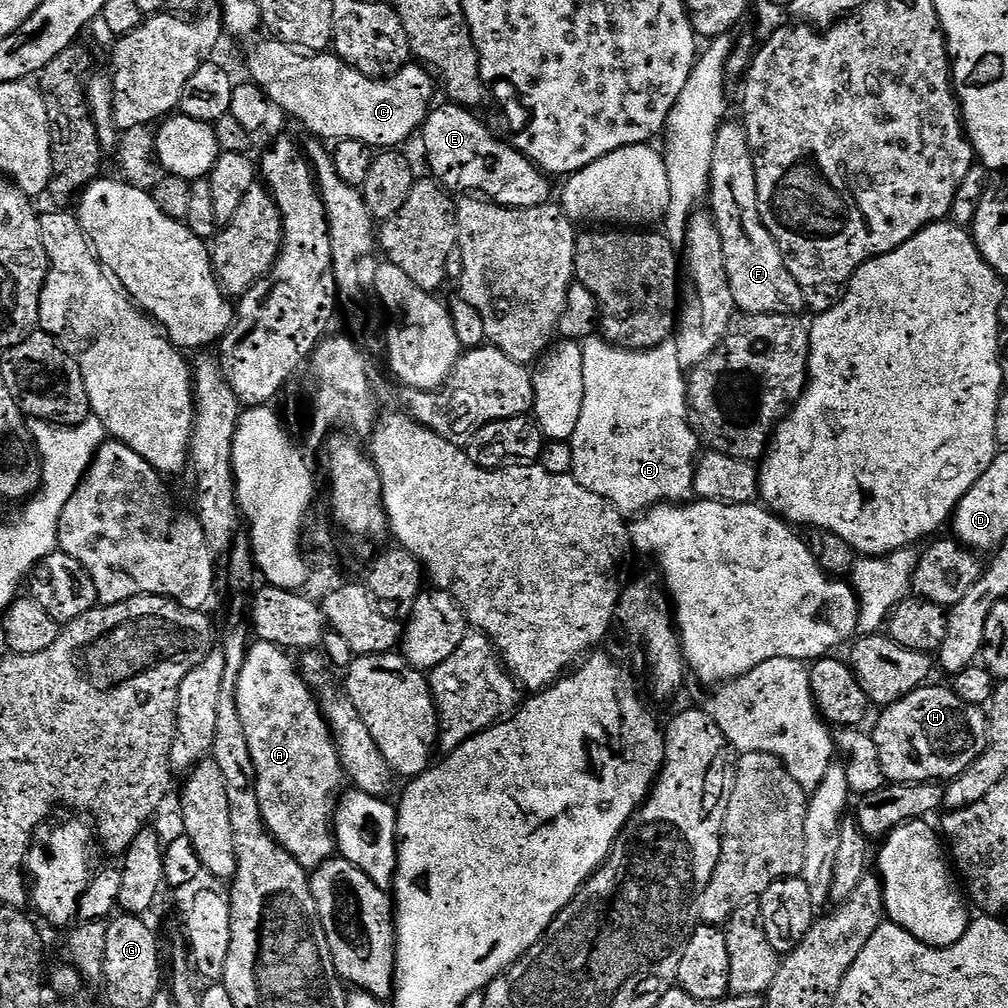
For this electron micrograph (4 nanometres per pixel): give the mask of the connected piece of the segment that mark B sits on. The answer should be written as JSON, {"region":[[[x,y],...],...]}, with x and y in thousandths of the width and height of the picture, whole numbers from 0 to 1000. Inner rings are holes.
{"region":[[[588,331],[577,342],[579,394],[572,425],[565,436],[566,471],[577,482],[594,492],[600,492],[623,510],[635,510],[660,498],[682,497],[688,488],[687,472],[690,469],[690,458],[696,441],[689,427],[683,422],[683,380],[681,369],[675,366],[677,358],[670,340],[658,339],[648,345],[628,347]]]}

